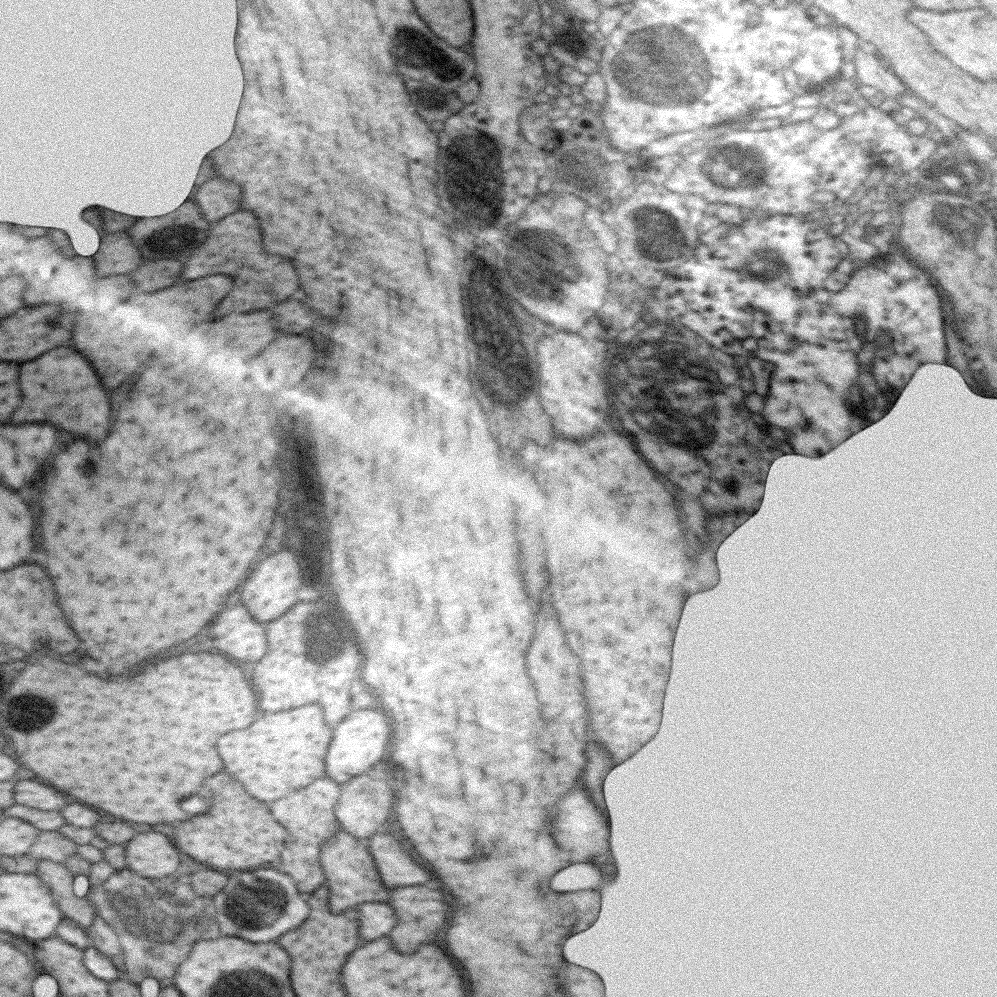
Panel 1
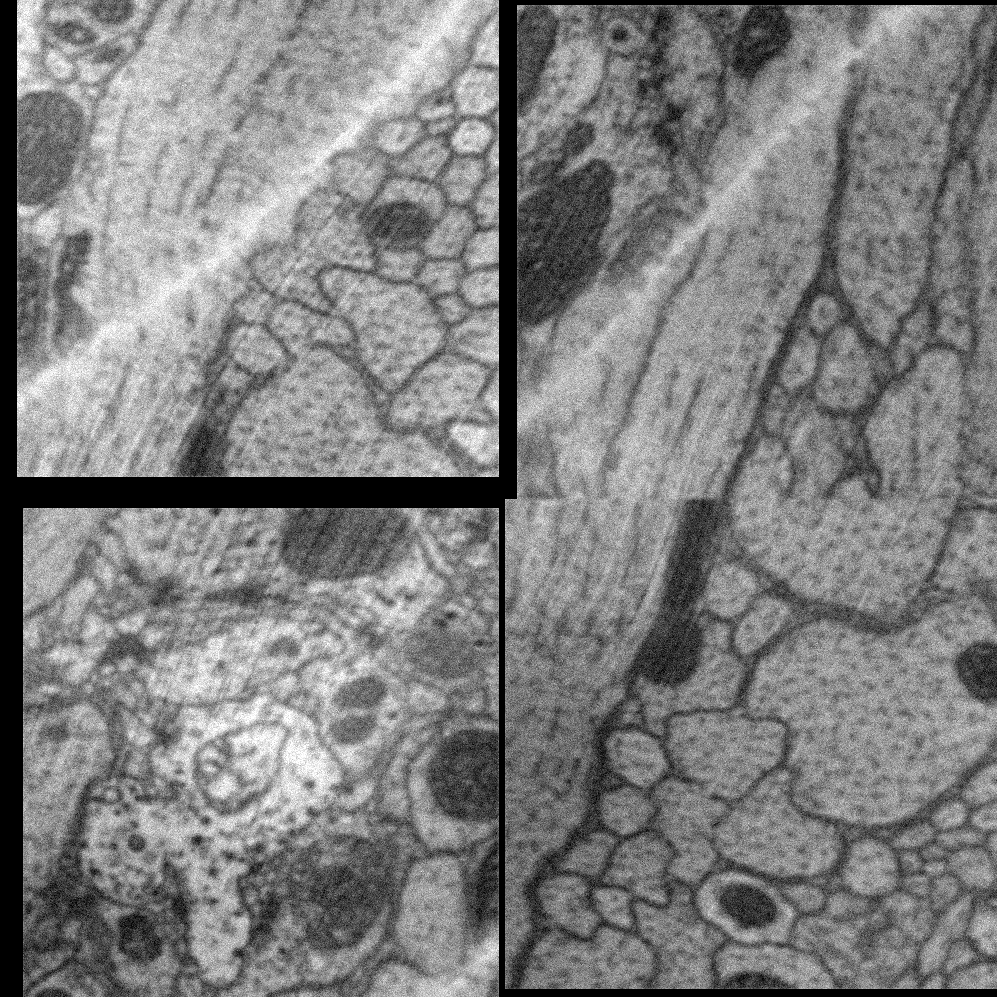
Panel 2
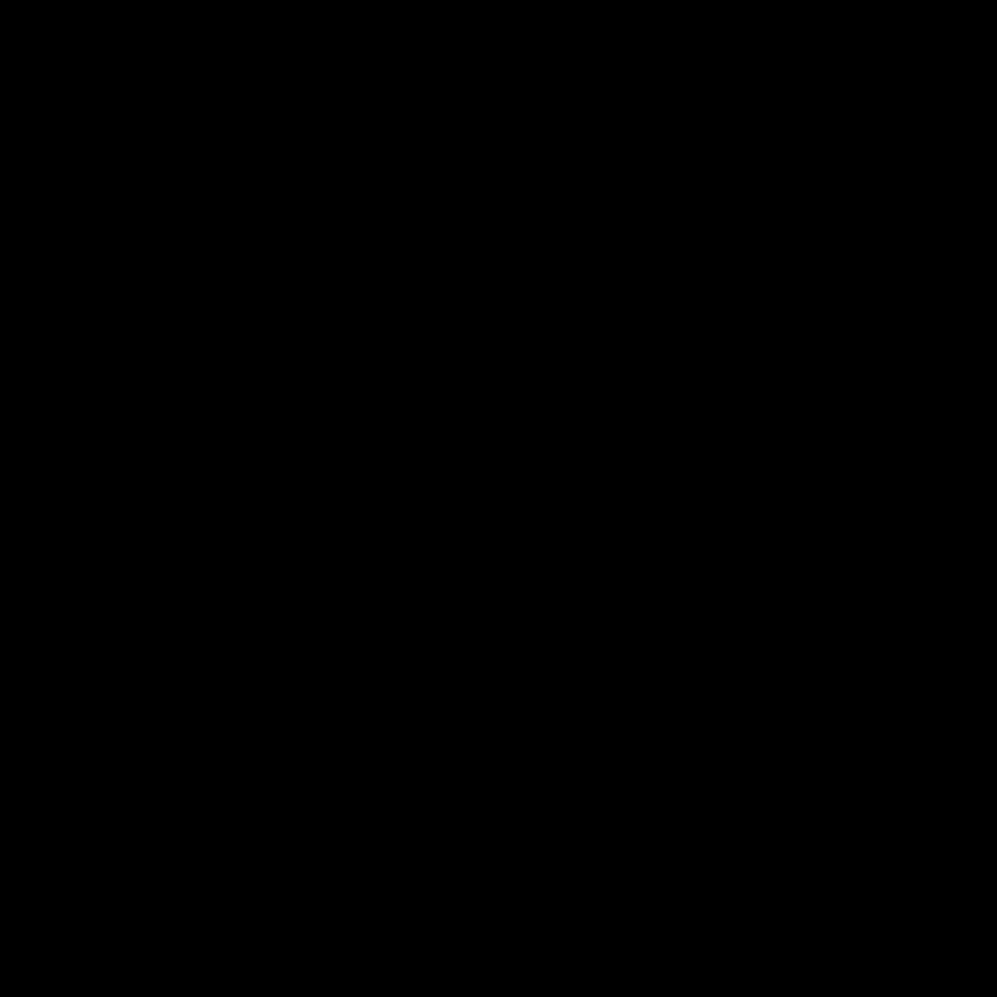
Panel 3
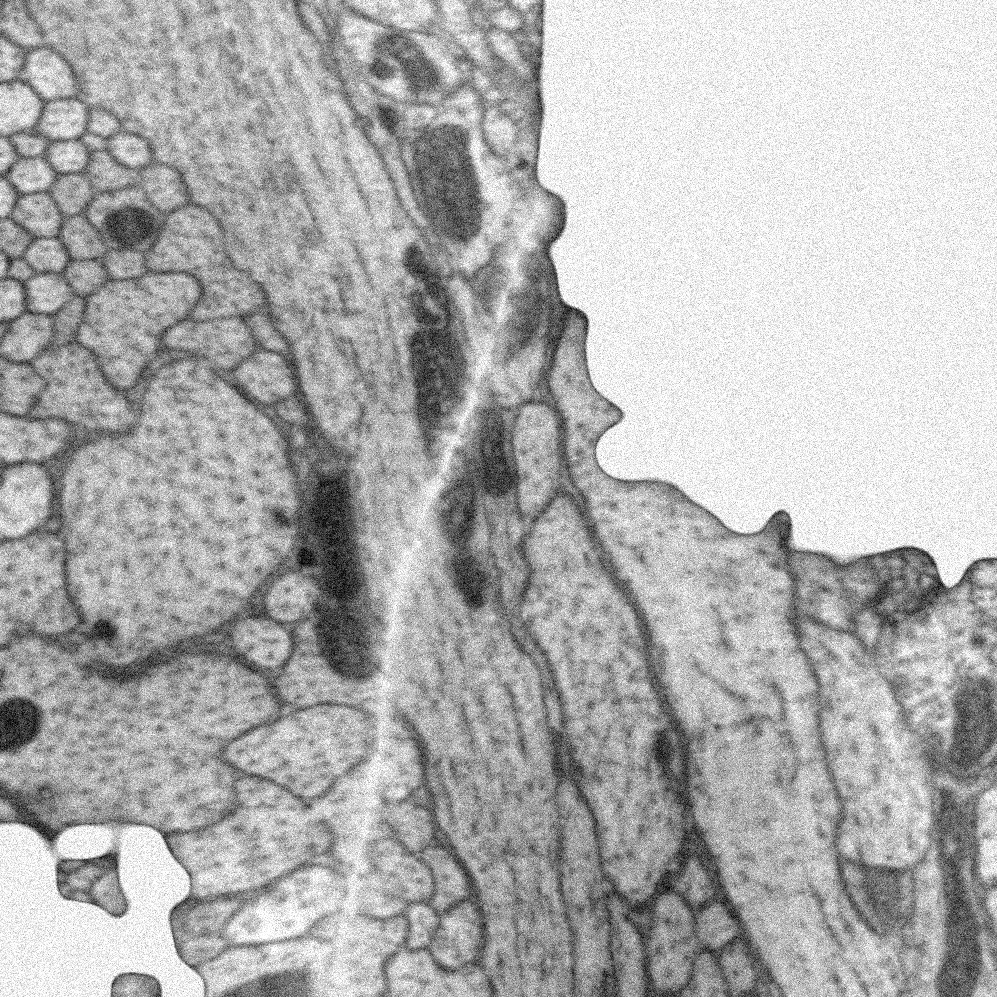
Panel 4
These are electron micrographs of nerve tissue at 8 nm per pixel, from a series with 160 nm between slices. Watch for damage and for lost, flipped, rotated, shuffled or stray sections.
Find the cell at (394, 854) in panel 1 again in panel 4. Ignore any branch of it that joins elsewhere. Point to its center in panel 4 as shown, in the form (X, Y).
(451, 881)

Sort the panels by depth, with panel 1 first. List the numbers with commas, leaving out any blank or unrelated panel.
1, 2, 4

